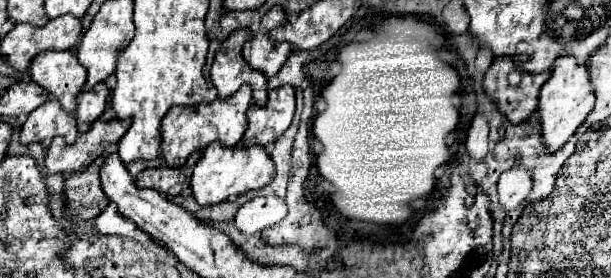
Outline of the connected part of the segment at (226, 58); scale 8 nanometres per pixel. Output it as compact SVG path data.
M237 29L237 33L229 35L223 41L211 65L211 81L217 87L219 97L229 97L243 83L249 83L253 87L253 101L257 105L265 105L267 79L263 77L261 71L253 69L241 55L241 49L249 37L251 29Z

